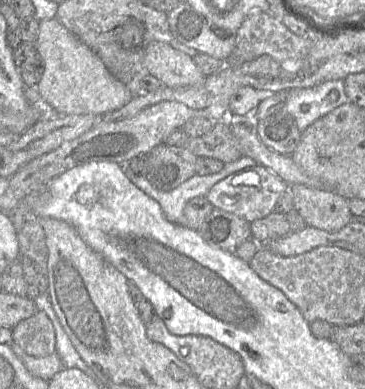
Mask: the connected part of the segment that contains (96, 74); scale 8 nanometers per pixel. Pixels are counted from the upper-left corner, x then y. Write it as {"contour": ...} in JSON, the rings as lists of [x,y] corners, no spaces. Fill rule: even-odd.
{"contour":[[[55,18],[39,21],[34,43],[43,61],[43,74],[37,84],[42,103],[60,115],[105,115],[124,107],[133,97],[130,90],[106,68],[100,57]]]}

